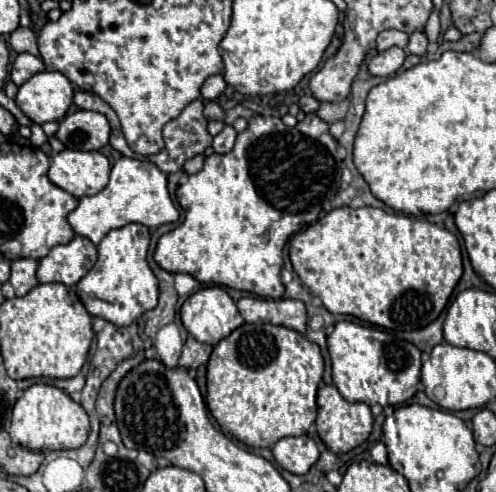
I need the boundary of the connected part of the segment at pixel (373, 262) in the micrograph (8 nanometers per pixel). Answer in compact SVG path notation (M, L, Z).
M338 207L290 241L290 261L300 281L334 315L354 315L392 331L430 325L462 277L458 237L448 229L376 207Z

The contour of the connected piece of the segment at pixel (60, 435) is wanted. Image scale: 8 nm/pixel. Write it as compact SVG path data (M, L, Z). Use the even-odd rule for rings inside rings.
M36 383L24 391L24 395L16 401L12 411L12 427L10 437L14 443L32 449L32 451L56 451L56 449L78 449L84 445L88 437L88 415L84 407L70 399L68 393Z

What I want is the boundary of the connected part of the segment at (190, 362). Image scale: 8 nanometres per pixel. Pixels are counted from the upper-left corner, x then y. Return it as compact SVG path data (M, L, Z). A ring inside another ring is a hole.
M188 337L178 365L184 369L198 369L200 365L204 365L210 359L210 353L212 353L212 345L200 343L194 337Z

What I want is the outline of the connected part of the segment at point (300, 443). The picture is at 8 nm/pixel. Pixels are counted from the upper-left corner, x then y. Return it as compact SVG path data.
M308 435L284 437L274 445L272 453L276 463L294 475L306 475L320 457L318 445Z

